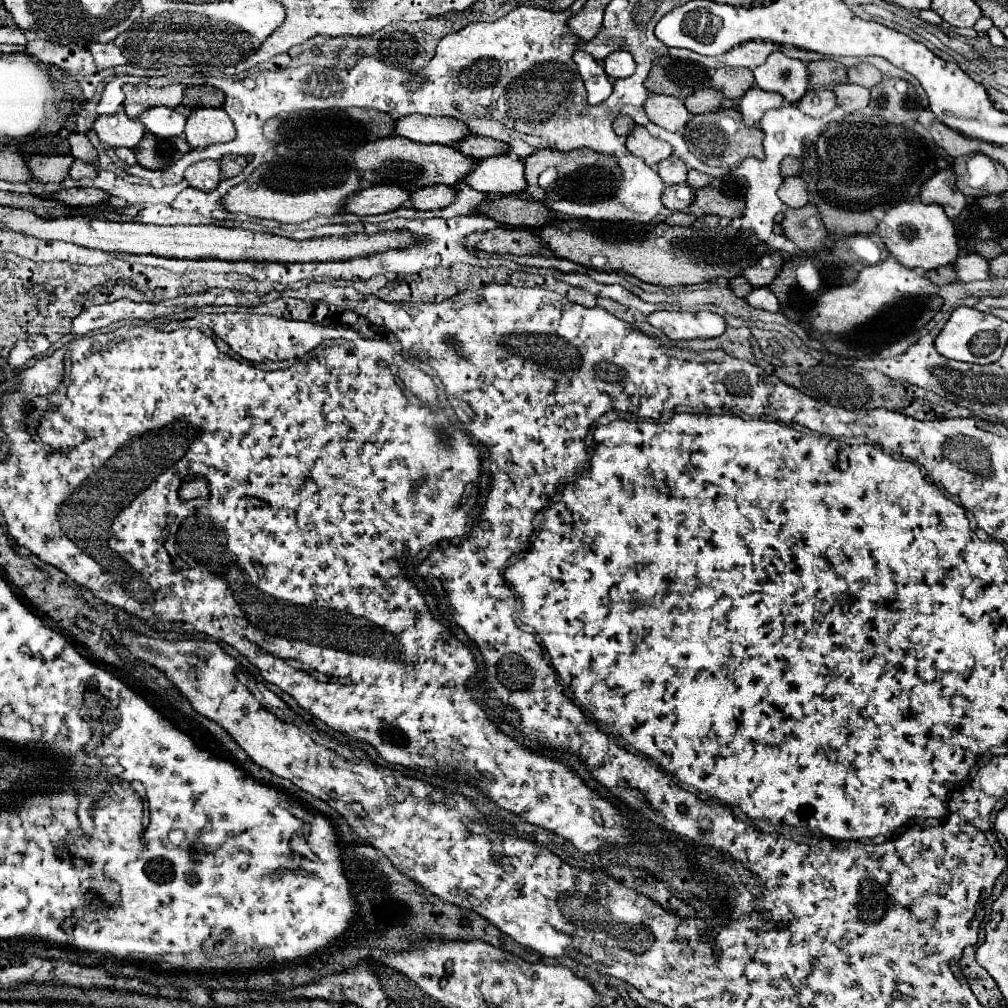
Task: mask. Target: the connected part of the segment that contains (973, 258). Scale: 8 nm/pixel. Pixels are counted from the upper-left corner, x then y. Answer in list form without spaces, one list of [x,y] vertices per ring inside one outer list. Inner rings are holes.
[[[977,253],[959,257],[957,263],[957,273],[959,281],[977,281],[977,279],[989,279],[989,261]]]

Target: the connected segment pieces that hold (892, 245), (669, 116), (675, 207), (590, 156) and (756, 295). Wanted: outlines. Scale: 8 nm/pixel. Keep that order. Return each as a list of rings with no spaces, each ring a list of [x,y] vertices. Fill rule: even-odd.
[[[919,199],[915,201],[903,201],[895,207],[891,207],[883,221],[879,223],[879,235],[891,255],[905,267],[911,269],[939,269],[943,265],[949,265],[957,259],[959,247],[955,239],[955,227],[951,219],[945,215],[941,205],[921,205]]]
[[[649,95],[645,101],[645,113],[653,123],[673,133],[683,129],[691,119],[691,113],[685,109],[683,101],[669,95]]]
[[[677,183],[677,185],[665,189],[661,201],[671,211],[689,211],[693,197],[695,197],[695,191],[687,183]]]
[[[577,149],[569,153],[561,151],[537,151],[525,159],[525,179],[527,179],[527,189],[525,193],[531,195],[535,201],[553,201],[553,199],[565,199],[565,189],[567,189],[567,199],[577,201],[577,203],[595,203],[601,199],[611,199],[617,181],[621,181],[621,167],[617,165],[615,157],[609,157],[605,153],[597,153],[593,149]],[[547,167],[557,167],[561,173],[561,179],[553,189],[541,189],[537,179],[539,173]]]
[[[759,287],[759,289],[753,289],[749,295],[747,295],[747,303],[753,305],[755,309],[765,309],[765,311],[779,311],[779,301],[777,297],[767,289],[767,287]]]

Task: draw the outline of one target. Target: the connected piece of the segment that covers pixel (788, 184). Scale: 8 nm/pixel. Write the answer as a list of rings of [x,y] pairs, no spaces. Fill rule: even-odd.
[[[785,177],[783,185],[779,187],[779,199],[789,207],[803,207],[807,205],[807,183],[801,177]]]

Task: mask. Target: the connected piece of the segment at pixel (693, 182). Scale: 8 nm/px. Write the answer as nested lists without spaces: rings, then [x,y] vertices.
[[[689,171],[689,177],[687,177],[687,183],[693,187],[693,189],[699,189],[699,187],[705,187],[709,185],[709,175],[701,173],[701,171]]]

